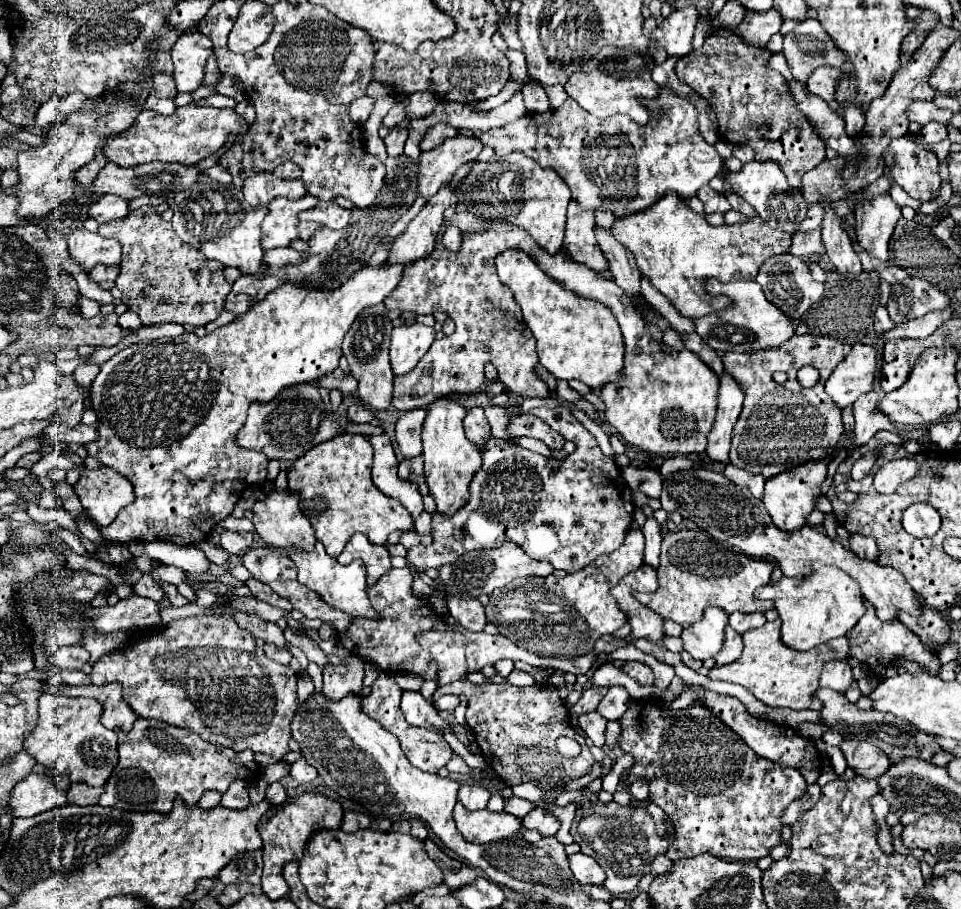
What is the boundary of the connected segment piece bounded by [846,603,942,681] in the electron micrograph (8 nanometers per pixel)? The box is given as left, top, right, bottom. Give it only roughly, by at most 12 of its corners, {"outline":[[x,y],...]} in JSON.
{"outline":[[866,603],[846,633],[850,657],[874,677],[900,659],[938,677],[940,659],[900,621],[882,623]]}

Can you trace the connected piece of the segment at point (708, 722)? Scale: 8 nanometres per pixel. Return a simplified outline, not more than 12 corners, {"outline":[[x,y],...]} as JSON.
{"outline":[[698,705],[622,717],[674,861],[770,855],[808,787]]}

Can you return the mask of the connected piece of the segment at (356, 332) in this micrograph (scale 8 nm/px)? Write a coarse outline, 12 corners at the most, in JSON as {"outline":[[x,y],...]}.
{"outline":[[386,307],[364,309],[342,353],[358,399],[374,411],[392,403]]}

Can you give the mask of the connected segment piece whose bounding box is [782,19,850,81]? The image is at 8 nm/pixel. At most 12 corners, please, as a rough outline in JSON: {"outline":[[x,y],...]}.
{"outline":[[816,19],[784,35],[792,75],[806,81],[818,65],[850,71],[848,59]]}

